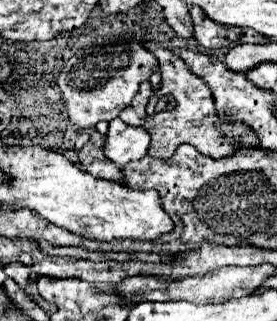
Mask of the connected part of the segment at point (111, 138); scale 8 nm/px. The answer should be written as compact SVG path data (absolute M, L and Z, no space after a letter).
M119 118L109 122L103 154L113 164L123 166L131 160L141 160L147 154L147 148L149 148L149 134L145 134L145 130L129 126Z

